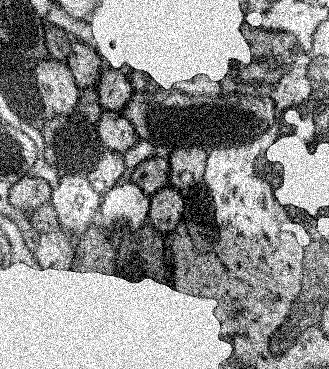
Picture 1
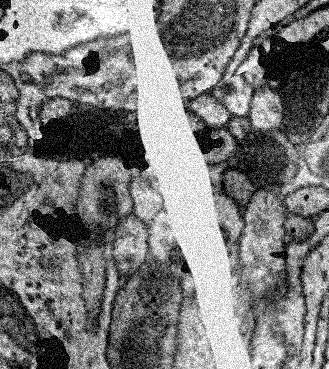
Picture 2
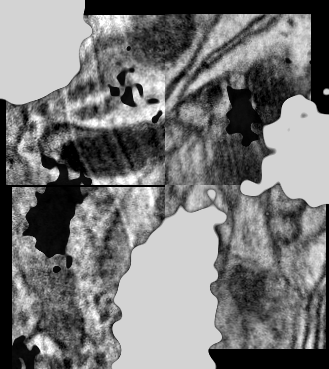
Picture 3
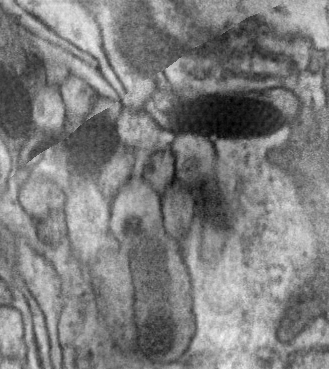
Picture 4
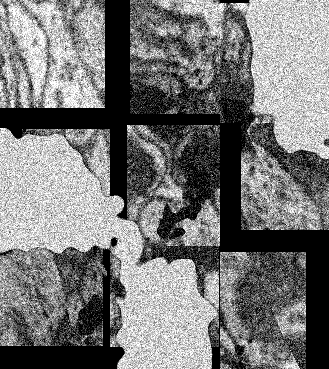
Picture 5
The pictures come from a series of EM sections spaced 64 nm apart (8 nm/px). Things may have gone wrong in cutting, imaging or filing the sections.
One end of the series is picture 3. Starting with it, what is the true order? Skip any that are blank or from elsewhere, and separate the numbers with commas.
3, 2, 4, 5, 1

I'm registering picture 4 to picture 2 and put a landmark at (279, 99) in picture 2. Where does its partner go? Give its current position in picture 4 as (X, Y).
(34, 103)

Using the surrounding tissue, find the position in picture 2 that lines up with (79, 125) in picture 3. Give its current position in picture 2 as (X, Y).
(71, 98)

